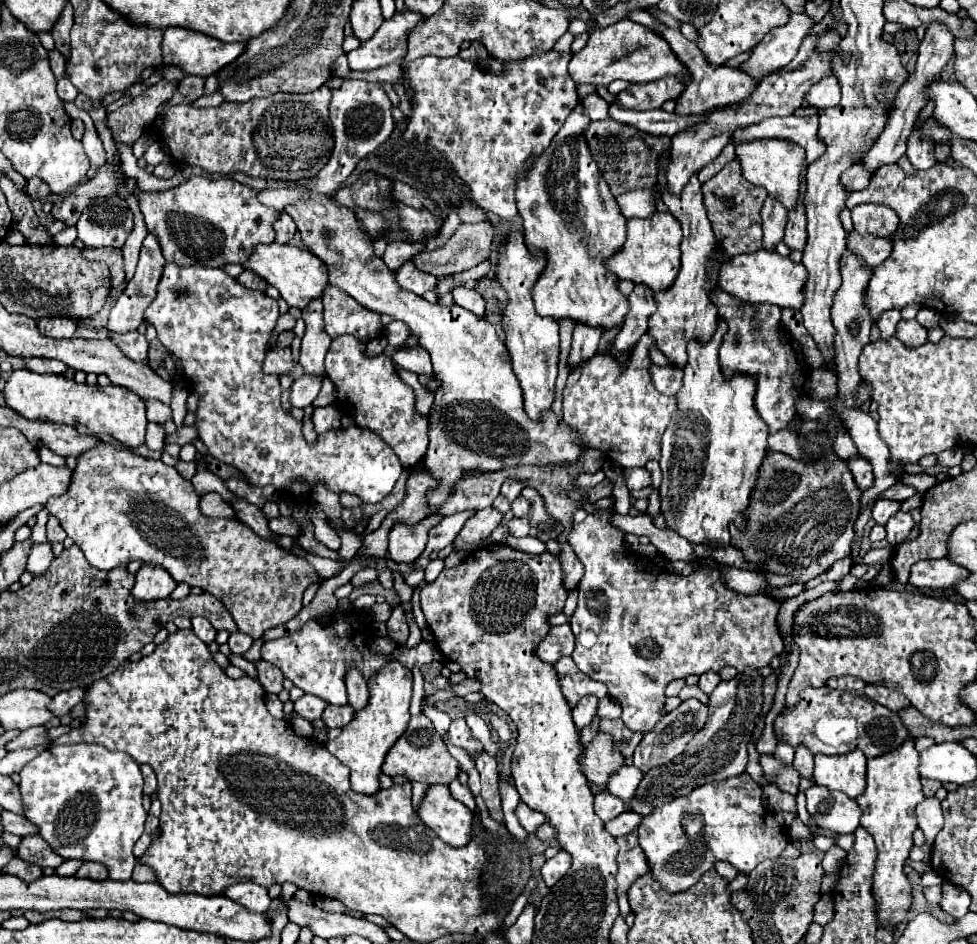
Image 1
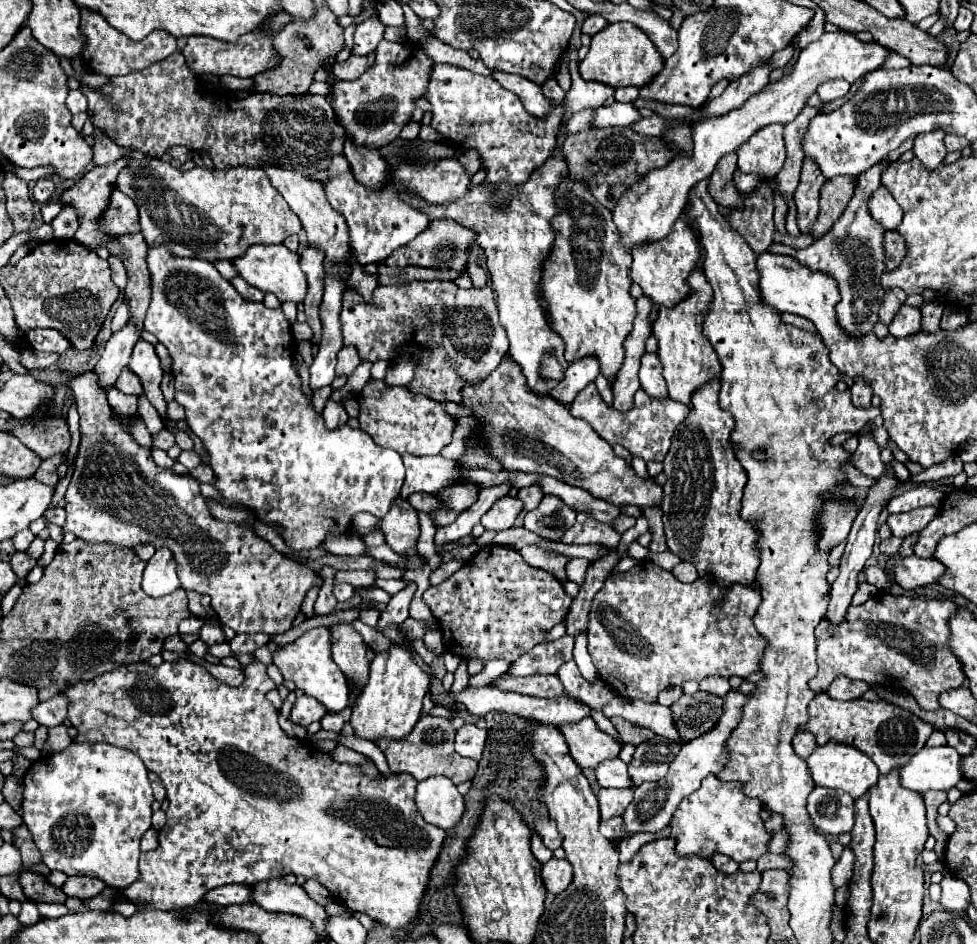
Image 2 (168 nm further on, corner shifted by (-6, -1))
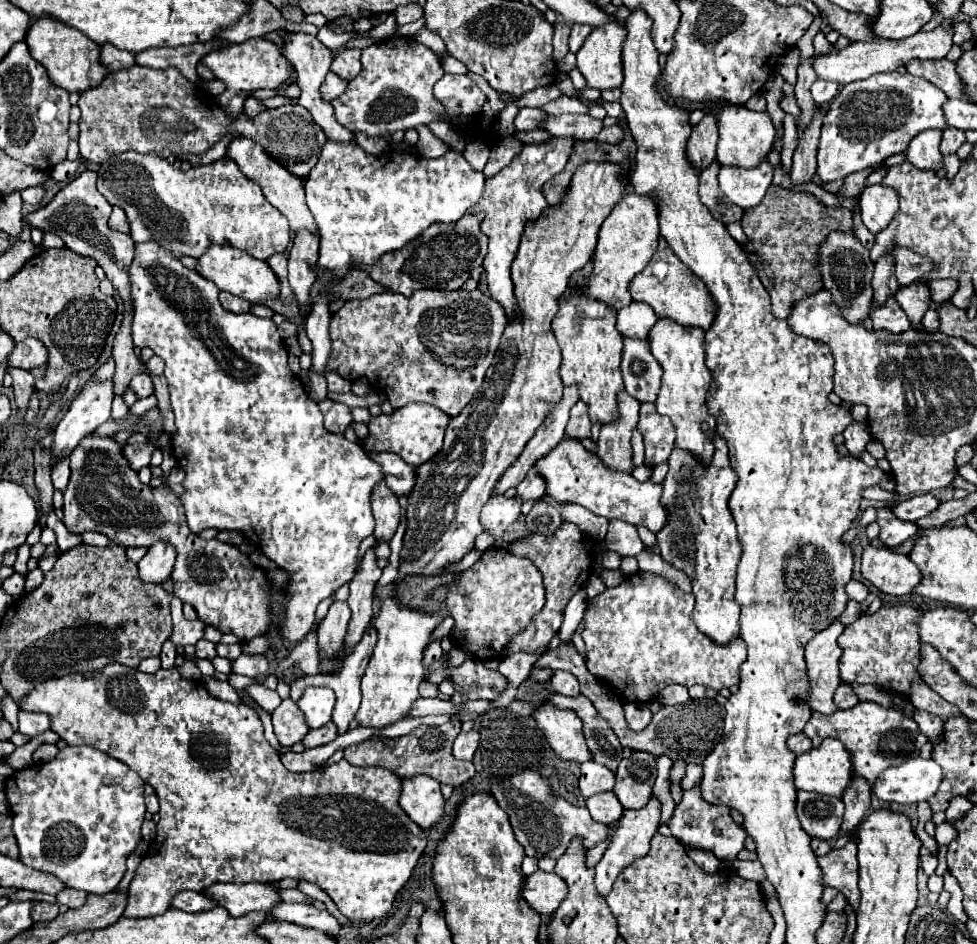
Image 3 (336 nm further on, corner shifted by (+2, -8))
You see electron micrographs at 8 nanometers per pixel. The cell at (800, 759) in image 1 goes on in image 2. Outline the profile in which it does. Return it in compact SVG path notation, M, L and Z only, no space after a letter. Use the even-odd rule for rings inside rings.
M798 731L798 735L794 737L792 745L794 745L794 751L796 751L798 757L808 759L808 755L816 749L816 739L814 739L814 735L810 735L806 731Z

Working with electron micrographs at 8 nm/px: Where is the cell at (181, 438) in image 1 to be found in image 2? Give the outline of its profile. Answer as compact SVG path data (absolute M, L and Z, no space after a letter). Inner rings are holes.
M162 429L162 433L156 435L156 437L154 437L154 443L152 443L152 447L164 449L164 451L168 451L172 445L176 445L176 439L174 439L174 435L172 435L170 431L166 431L166 429Z

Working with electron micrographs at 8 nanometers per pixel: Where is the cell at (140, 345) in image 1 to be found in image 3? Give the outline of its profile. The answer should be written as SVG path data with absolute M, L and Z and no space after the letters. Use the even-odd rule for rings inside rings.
M136 374L130 382L130 388L138 394L138 398L146 398L150 394L154 394L154 386L152 386L152 378L146 374Z

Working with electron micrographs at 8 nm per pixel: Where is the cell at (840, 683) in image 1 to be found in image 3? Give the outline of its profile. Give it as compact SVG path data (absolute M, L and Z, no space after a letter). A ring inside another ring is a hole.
M842 682L842 686L836 688L834 702L836 702L838 708L844 710L844 708L852 708L852 706L856 706L860 700L858 700L858 696L854 694L854 690L850 688L850 684L844 684L844 682Z

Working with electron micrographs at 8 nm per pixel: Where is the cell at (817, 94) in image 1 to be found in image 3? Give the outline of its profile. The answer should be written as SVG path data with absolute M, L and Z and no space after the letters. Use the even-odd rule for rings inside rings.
M818 78L818 80L814 82L810 94L812 94L812 98L814 98L814 102L816 102L818 106L826 106L826 104L830 104L830 102L836 98L836 94L838 94L838 84L836 84L836 82L830 82L830 80Z

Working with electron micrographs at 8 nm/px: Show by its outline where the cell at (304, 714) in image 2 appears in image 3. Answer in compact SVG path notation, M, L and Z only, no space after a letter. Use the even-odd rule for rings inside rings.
M292 698L282 700L282 704L272 712L272 724L282 748L290 748L292 744L302 742L302 738L308 734L304 716Z

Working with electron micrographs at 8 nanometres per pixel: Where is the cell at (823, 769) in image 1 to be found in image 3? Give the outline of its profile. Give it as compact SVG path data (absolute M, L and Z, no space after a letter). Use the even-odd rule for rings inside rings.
M826 738L818 748L796 756L794 784L798 790L842 798L850 780L852 762L840 740Z

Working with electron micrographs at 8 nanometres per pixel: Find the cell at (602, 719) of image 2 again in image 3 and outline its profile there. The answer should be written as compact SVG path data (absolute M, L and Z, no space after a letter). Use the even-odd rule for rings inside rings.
M550 694L546 700L554 702L554 706L558 708L570 708L580 716L592 760L598 764L604 764L614 772L622 760L622 746L616 734L612 732L610 724L596 712L592 702L586 696L568 698L562 694Z

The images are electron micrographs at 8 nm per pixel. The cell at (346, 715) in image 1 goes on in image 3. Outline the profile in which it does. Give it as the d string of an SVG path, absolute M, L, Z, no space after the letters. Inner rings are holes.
M328 722L328 724L324 724L322 728L310 730L310 732L306 734L306 738L302 740L302 744L304 744L304 748L316 748L316 746L322 746L322 744L332 742L336 736L338 736L336 726L334 726L332 722Z

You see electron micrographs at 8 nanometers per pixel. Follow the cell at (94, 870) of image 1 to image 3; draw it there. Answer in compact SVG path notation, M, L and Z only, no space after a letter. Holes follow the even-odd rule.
M66 888L66 890L62 890L56 898L58 898L60 904L64 904L64 906L68 906L68 908L80 908L80 906L84 906L84 902L86 902L86 892Z

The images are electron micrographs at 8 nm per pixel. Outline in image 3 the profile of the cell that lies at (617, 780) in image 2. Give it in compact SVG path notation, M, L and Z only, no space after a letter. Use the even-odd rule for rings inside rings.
M584 762L582 764L582 776L580 776L580 794L584 798L590 798L598 792L612 790L614 786L614 772L610 772L606 766L596 762Z

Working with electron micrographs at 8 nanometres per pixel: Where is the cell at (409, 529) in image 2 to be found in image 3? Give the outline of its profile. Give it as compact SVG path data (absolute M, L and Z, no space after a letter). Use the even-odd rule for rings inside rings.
M378 482L372 490L372 512L376 518L376 540L390 542L400 522L400 504L396 494L384 482Z

